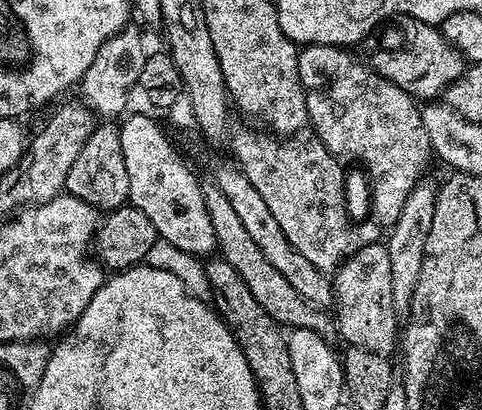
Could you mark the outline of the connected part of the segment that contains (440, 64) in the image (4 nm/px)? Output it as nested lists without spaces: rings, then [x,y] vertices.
[[[424,25],[421,31],[409,41],[408,47],[397,51],[380,51],[370,66],[386,81],[398,85],[406,94],[417,101],[432,101],[443,96],[446,88],[466,70],[466,60],[446,41],[443,30],[432,25]]]

